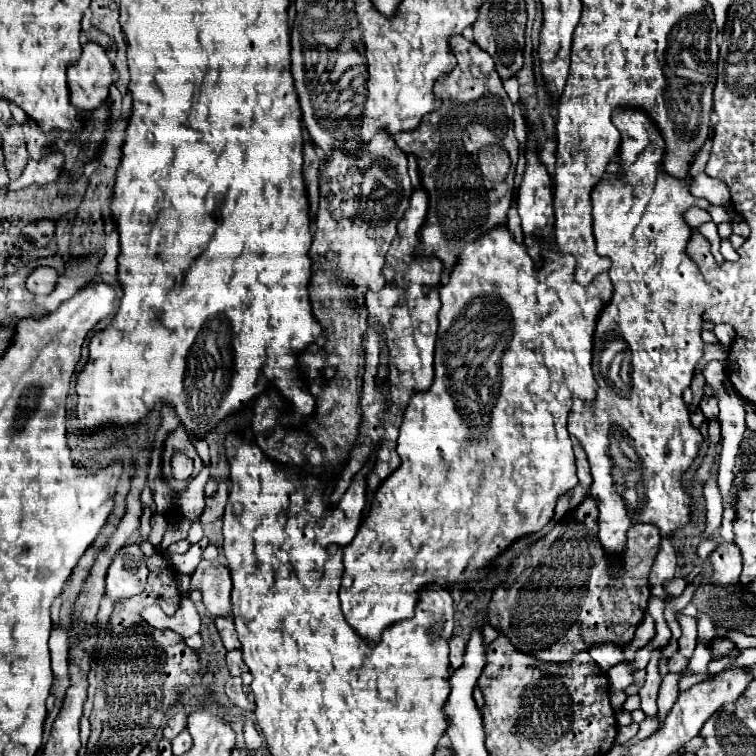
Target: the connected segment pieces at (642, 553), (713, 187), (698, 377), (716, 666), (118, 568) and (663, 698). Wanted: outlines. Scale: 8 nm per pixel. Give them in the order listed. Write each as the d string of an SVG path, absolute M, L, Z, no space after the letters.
M587 497L569 517L553 527L553 531L535 543L529 555L515 559L509 583L493 593L487 623L507 635L511 643L525 653L535 655L539 661L565 663L575 653L589 649L595 643L623 643L633 639L635 627L645 615L649 593L649 571L659 551L659 529L655 525L633 525L627 533L629 549L625 553L627 575L621 579L611 579L607 573L607 557L597 539L597 505L593 497Z
M699 173L691 183L691 195L707 199L711 205L725 205L729 203L729 189L723 181L707 177L705 173Z
M702 370L696 373L693 376L690 388L694 394L692 403L688 406L689 407L689 412L693 411L693 407L695 405L698 405L700 403L700 400L704 394L703 387L705 387L706 381L703 377Z
M733 649L731 653L733 653L731 657L725 657L725 659L719 659L719 661L711 661L711 663L709 663L709 667L707 667L707 669L709 669L709 673L711 673L711 675L721 673L721 671L723 671L723 669L725 669L725 667L727 667L727 665L729 665L729 663L731 663L735 657L737 657L739 649Z
M125 545L113 557L113 563L105 577L105 595L115 603L127 597L135 597L145 589L149 569L145 565L139 545Z
M688 667L683 669L680 672L672 673L669 672L666 676L663 677L662 683L659 688L657 706L658 706L658 717L659 725L663 725L663 721L674 705L675 701L679 695L678 682L680 678L684 675L692 675L692 672Z

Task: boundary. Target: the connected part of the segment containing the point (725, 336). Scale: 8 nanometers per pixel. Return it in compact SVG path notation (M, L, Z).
M715 325L713 333L717 335L719 345L723 345L723 347L729 347L733 343L733 339L735 339L735 331L733 331L731 325Z

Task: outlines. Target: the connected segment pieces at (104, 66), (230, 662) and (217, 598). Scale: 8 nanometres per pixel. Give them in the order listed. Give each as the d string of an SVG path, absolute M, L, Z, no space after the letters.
M93 41L83 45L83 55L77 65L69 67L67 71L70 101L73 106L84 111L98 108L109 95L109 85L113 83L113 65L105 53L105 49Z
M229 651L229 653L227 653L227 667L229 667L229 673L231 673L233 677L247 671L247 665L243 663L239 651Z
M201 561L191 575L191 589L201 589L205 609L211 617L231 617L231 575L229 569L217 561Z

